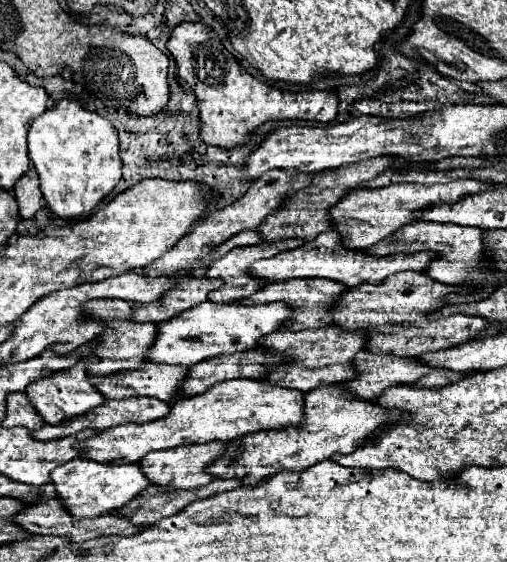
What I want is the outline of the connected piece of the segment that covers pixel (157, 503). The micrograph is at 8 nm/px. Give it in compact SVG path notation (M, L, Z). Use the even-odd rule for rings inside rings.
M236 477L234 479L216 479L200 489L176 489L176 493L160 493L160 489L156 489L156 485L152 485L152 487L144 489L142 493L138 493L136 499L132 499L128 505L118 509L116 513L130 517L132 523L136 523L136 525L154 525L164 517L180 513L186 505L190 505L198 499L206 499L216 493L238 489L238 485L242 485L242 481Z

